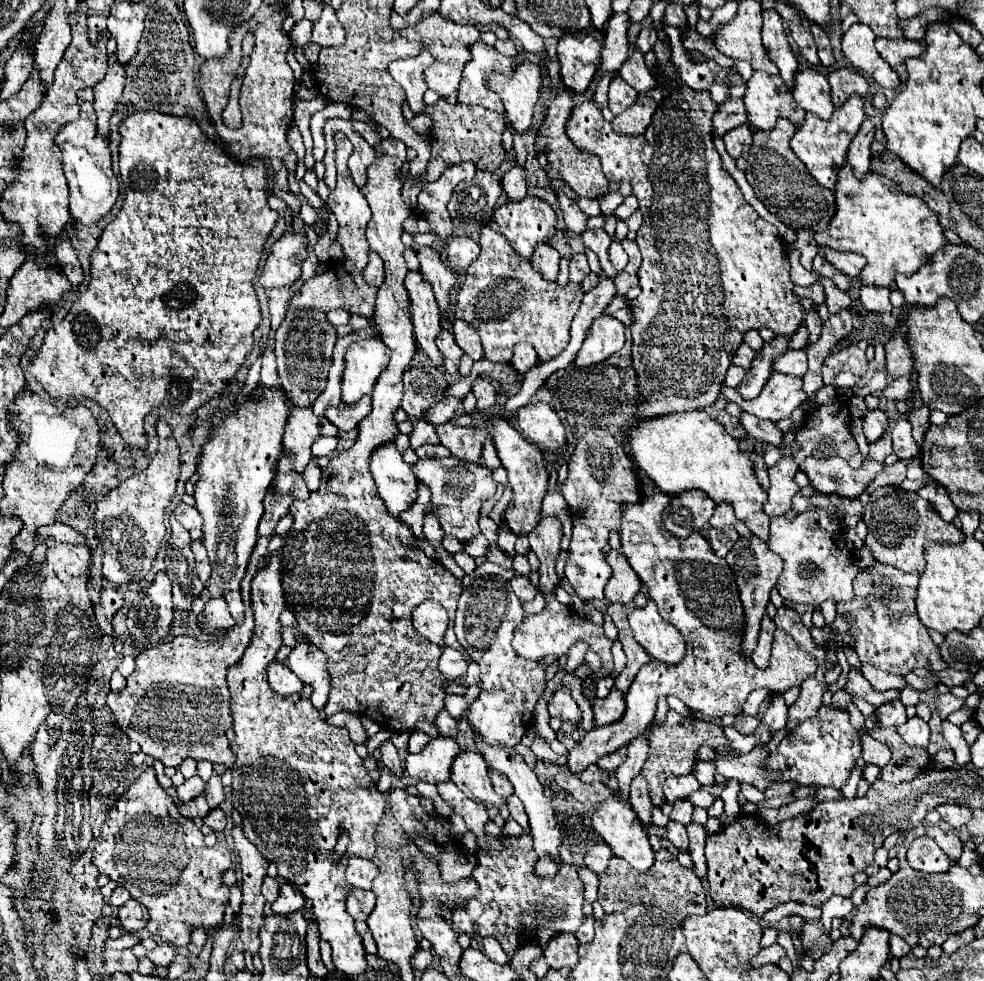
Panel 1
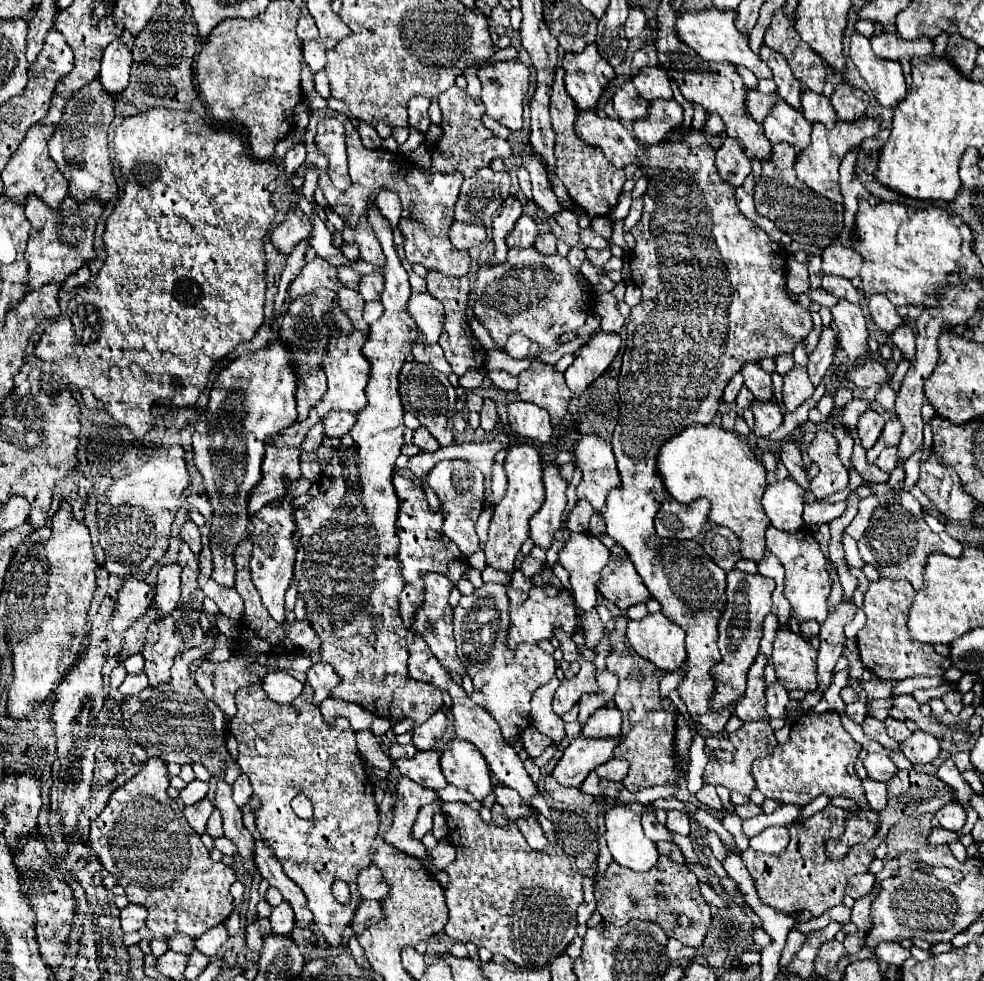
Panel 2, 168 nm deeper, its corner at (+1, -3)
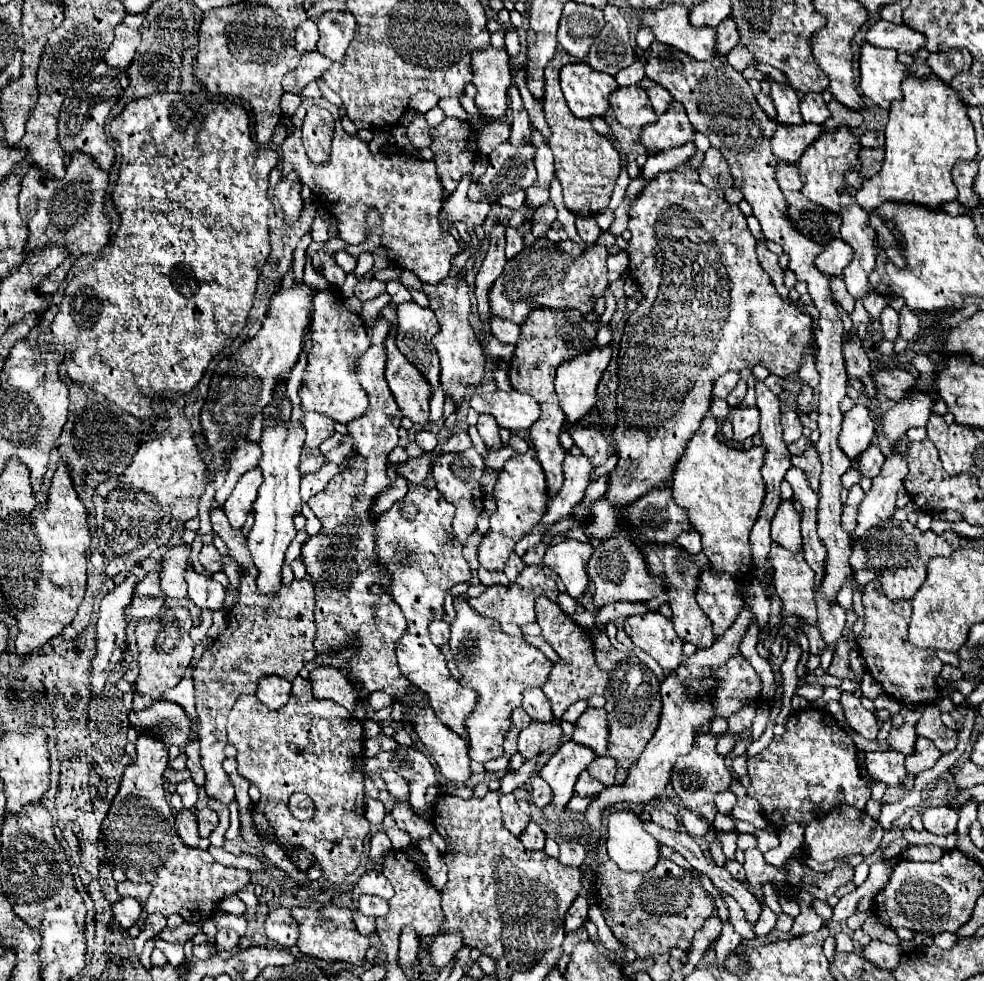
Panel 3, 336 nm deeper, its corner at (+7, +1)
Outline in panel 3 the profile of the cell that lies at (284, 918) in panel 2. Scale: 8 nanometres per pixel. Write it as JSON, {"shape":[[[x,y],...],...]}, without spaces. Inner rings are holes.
{"shape":[[[279,907],[267,915],[265,933],[267,933],[269,941],[277,943],[279,947],[293,947],[299,939],[297,921],[293,921],[289,909],[283,909],[283,907]]]}

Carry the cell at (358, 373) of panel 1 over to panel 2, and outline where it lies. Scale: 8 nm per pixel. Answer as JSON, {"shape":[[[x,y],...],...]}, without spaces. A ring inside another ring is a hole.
{"shape":[[[337,331],[331,333],[331,339],[329,339],[329,355],[327,355],[325,363],[323,363],[329,389],[323,395],[323,399],[319,401],[325,407],[325,409],[317,409],[319,417],[325,417],[331,411],[359,413],[363,407],[367,407],[365,387],[367,387],[367,381],[369,381],[369,375],[371,375],[371,363],[369,363],[369,359],[361,351],[365,339],[367,339],[367,335],[363,335],[361,331],[353,331],[351,335],[341,335]]]}

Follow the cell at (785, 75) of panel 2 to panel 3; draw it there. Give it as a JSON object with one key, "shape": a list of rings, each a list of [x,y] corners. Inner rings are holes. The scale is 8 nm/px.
{"shape":[[[769,81],[771,83],[771,97],[775,101],[775,107],[777,107],[777,123],[781,125],[801,125],[803,123],[803,117],[799,113],[799,99],[797,99],[797,93],[793,89],[789,89],[789,85],[781,85],[781,83],[775,83],[775,81]]]}

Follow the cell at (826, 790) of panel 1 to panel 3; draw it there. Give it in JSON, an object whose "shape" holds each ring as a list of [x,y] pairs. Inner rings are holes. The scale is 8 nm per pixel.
{"shape":[[[719,833],[717,835],[723,847],[723,853],[727,859],[735,859],[735,849],[737,849],[737,833]]]}

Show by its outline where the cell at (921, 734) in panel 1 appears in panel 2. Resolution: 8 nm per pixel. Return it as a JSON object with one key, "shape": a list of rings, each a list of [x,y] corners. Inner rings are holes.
{"shape":[[[917,729],[909,739],[905,739],[901,743],[903,755],[915,765],[923,765],[923,763],[933,761],[939,755],[939,749],[941,747],[939,747],[937,737],[927,731],[921,731],[921,729]]]}

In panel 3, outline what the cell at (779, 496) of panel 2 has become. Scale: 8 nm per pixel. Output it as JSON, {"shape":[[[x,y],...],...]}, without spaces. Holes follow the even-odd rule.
{"shape":[[[781,501],[775,517],[773,517],[773,525],[771,525],[771,539],[785,547],[791,553],[801,551],[801,533],[799,533],[799,521],[801,515],[793,509],[793,505],[789,501]]]}

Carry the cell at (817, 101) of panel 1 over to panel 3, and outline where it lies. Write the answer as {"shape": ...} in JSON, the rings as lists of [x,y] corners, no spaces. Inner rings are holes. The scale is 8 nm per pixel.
{"shape":[[[807,93],[801,101],[801,115],[805,121],[811,123],[823,123],[825,119],[829,119],[829,109],[827,103],[823,101],[823,95],[819,93]]]}

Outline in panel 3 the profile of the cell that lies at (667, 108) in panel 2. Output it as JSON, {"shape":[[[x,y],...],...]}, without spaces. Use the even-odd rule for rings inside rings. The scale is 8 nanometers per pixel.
{"shape":[[[673,103],[669,113],[663,113],[657,123],[647,125],[641,133],[641,143],[653,151],[667,151],[695,141],[695,129],[689,125],[685,109]]]}

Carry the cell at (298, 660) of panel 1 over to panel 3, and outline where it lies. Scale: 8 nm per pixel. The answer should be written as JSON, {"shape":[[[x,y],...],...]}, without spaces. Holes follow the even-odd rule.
{"shape":[[[319,667],[311,671],[309,681],[313,683],[313,695],[317,699],[331,699],[343,705],[347,711],[355,711],[357,703],[361,701],[355,683],[341,669]]]}

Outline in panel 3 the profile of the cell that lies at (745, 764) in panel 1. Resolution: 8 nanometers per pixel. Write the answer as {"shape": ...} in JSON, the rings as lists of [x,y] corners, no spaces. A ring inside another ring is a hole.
{"shape":[[[699,733],[693,741],[693,749],[687,755],[677,757],[677,761],[673,763],[673,771],[671,771],[671,785],[675,793],[681,797],[683,805],[691,809],[693,813],[703,815],[707,821],[713,821],[715,817],[715,795],[725,791],[731,783],[731,773],[725,767],[723,759],[717,757],[715,745],[717,745],[717,737],[711,739],[711,735]]]}

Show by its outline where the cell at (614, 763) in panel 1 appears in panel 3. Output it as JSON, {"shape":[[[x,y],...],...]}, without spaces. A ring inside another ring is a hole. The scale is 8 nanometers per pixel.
{"shape":[[[603,755],[603,757],[595,757],[591,763],[589,763],[589,767],[587,767],[587,773],[593,777],[593,779],[597,779],[597,781],[601,781],[603,785],[613,785],[615,783],[615,761],[611,759],[611,757],[607,757],[607,755]]]}

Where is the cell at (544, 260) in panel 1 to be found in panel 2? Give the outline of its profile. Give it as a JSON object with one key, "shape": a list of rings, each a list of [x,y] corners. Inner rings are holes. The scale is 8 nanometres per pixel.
{"shape":[[[539,233],[537,241],[535,241],[535,249],[541,255],[555,255],[557,253],[557,239],[553,233]]]}

